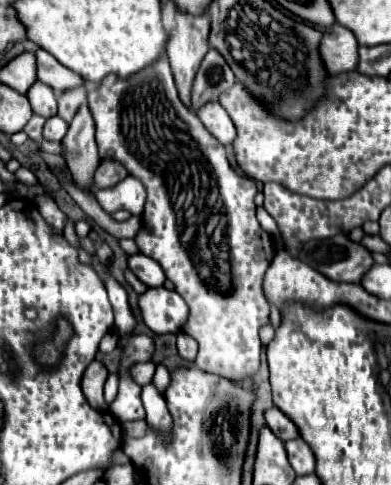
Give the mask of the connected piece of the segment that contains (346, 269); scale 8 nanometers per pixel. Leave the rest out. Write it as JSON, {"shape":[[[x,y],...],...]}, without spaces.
{"shape":[[[345,235],[303,243],[299,259],[305,259],[309,267],[315,267],[327,279],[343,283],[359,283],[363,273],[373,265],[369,251]]]}

